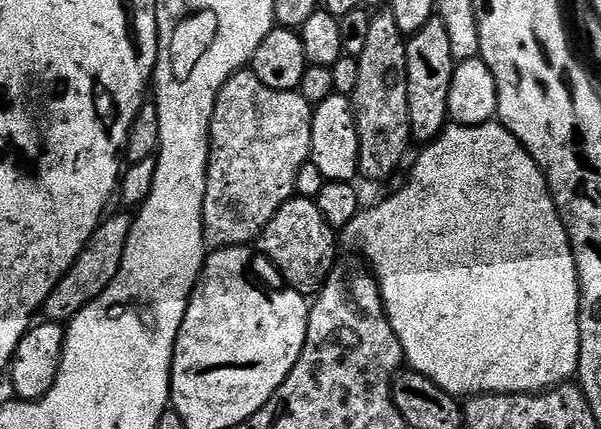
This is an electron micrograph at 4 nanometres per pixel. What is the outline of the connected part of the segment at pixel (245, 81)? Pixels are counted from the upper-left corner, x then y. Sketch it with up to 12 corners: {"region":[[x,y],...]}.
{"region":[[250,69],[218,90],[207,248],[246,247],[295,198],[314,107]]}

